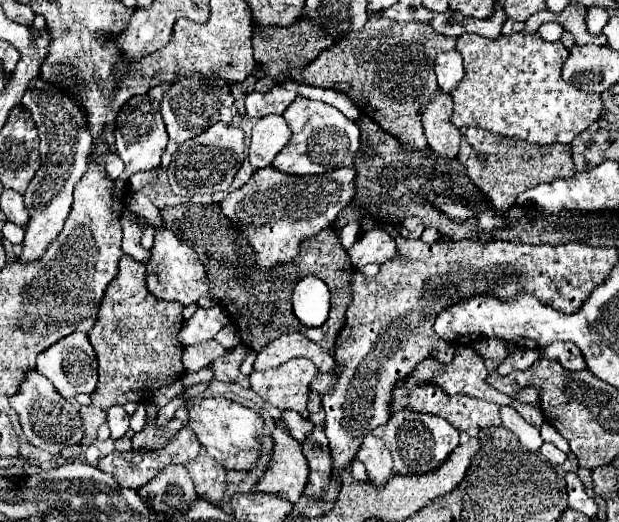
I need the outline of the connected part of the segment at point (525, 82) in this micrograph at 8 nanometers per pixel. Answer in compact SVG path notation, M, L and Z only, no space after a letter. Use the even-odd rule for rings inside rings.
M525 32L499 36L495 40L477 34L463 34L461 38L457 38L457 52L463 56L463 66L465 66L465 78L451 94L453 98L451 122L457 128L479 126L493 134L519 138L529 144L541 144L541 146L555 142L571 144L573 138L579 132L583 132L589 124L593 124L603 110L599 94L579 92L561 80L561 64L569 56L569 52L563 48L561 42L545 42L539 38L539 34L525 34Z

